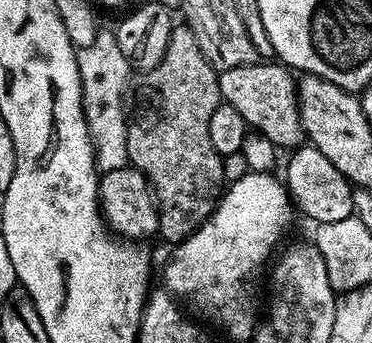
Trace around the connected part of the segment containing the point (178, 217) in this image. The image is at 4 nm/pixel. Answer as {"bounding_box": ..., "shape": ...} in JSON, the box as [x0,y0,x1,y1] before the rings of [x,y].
{"bounding_box":[126,23,227,243],"shape":[[[178,23],[173,26],[167,50],[160,63],[151,70],[139,72],[126,86],[128,162],[145,175],[158,208],[158,233],[169,243],[184,240],[211,217],[222,200],[224,186],[227,184],[222,157],[216,147],[212,147],[212,139],[208,135],[208,119],[212,119],[212,111],[223,104],[218,76],[219,70],[208,63],[204,51],[200,51],[196,35],[192,35],[185,23]]]}

